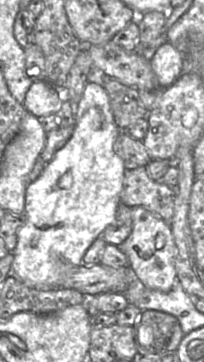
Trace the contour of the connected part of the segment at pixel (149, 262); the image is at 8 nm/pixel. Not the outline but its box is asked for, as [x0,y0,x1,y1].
[118,207,177,292]

